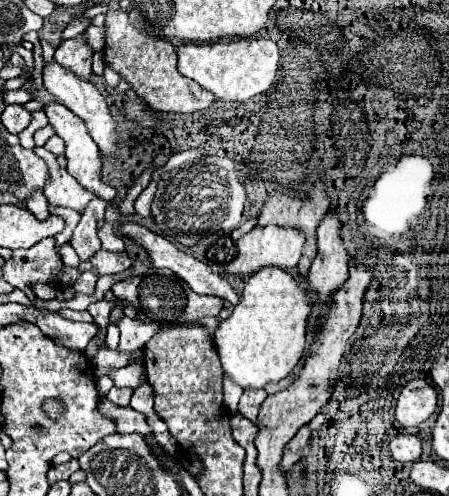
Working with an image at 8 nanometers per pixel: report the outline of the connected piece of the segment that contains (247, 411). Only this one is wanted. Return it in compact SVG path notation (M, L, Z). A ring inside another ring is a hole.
M245 389L241 395L241 401L239 401L239 413L243 417L247 417L249 421L257 423L257 413L259 413L259 407L265 401L265 397L267 397L265 389Z

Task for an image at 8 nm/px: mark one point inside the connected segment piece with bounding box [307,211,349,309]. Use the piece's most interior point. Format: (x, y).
(328, 271)

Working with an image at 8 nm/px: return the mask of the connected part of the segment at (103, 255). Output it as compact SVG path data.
M97 251L93 257L91 257L91 263L93 267L101 273L101 275L107 275L107 273L113 273L113 271L125 271L129 269L131 265L131 259L125 251L119 251L119 253L113 253L113 251Z

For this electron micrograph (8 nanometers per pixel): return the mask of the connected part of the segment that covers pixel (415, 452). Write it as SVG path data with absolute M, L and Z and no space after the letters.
M397 435L391 443L389 443L391 455L397 461L419 461L421 459L421 439L417 435Z

